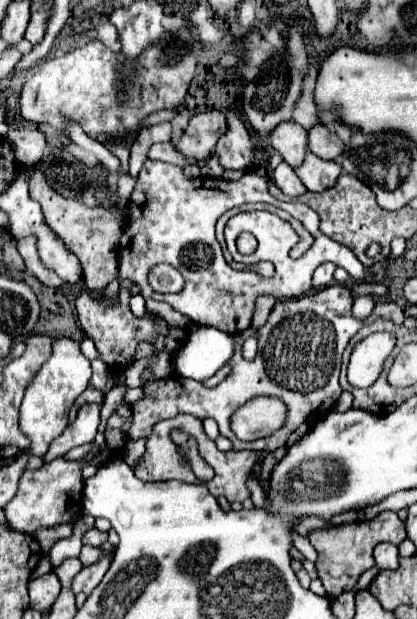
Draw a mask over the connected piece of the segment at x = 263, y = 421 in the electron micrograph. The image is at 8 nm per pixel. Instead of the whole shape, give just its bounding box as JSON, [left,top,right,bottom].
[231,398,285,440]

